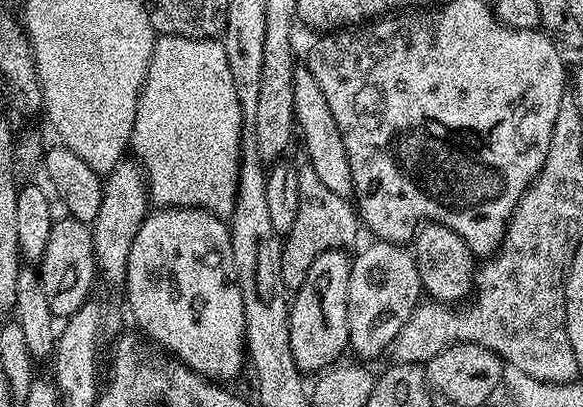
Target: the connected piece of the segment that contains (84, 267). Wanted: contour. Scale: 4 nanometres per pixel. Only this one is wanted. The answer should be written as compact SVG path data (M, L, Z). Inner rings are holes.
M55 218L37 273L52 315L62 321L69 319L72 313L76 313L76 309L80 309L88 301L94 279L96 283L93 230L78 219Z

